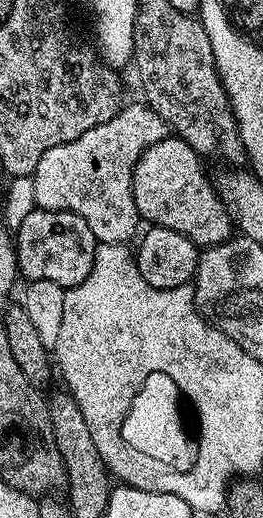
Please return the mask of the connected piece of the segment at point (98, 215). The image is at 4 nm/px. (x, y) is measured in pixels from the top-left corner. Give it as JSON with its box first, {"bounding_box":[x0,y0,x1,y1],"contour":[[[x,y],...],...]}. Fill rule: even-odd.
{"bounding_box":[32,101,167,244],"contour":[[[138,101],[122,106],[111,121],[103,121],[103,125],[95,125],[95,129],[87,129],[75,141],[67,141],[63,145],[55,145],[55,149],[47,149],[43,157],[39,157],[39,165],[32,173],[35,191],[35,203],[43,211],[70,211],[83,221],[87,221],[87,229],[96,237],[98,244],[128,244],[133,234],[136,236],[139,216],[135,197],[133,196],[133,170],[139,157],[151,145],[167,138],[167,128],[163,117],[152,111],[144,102]]]}

